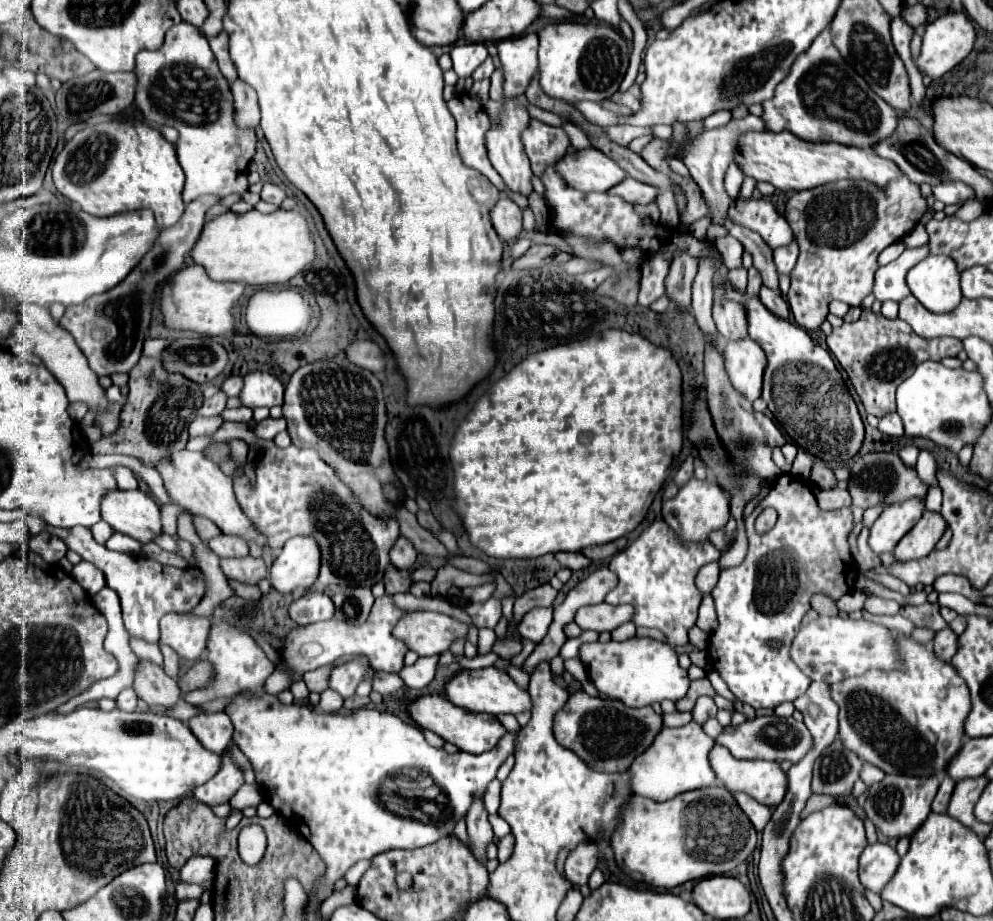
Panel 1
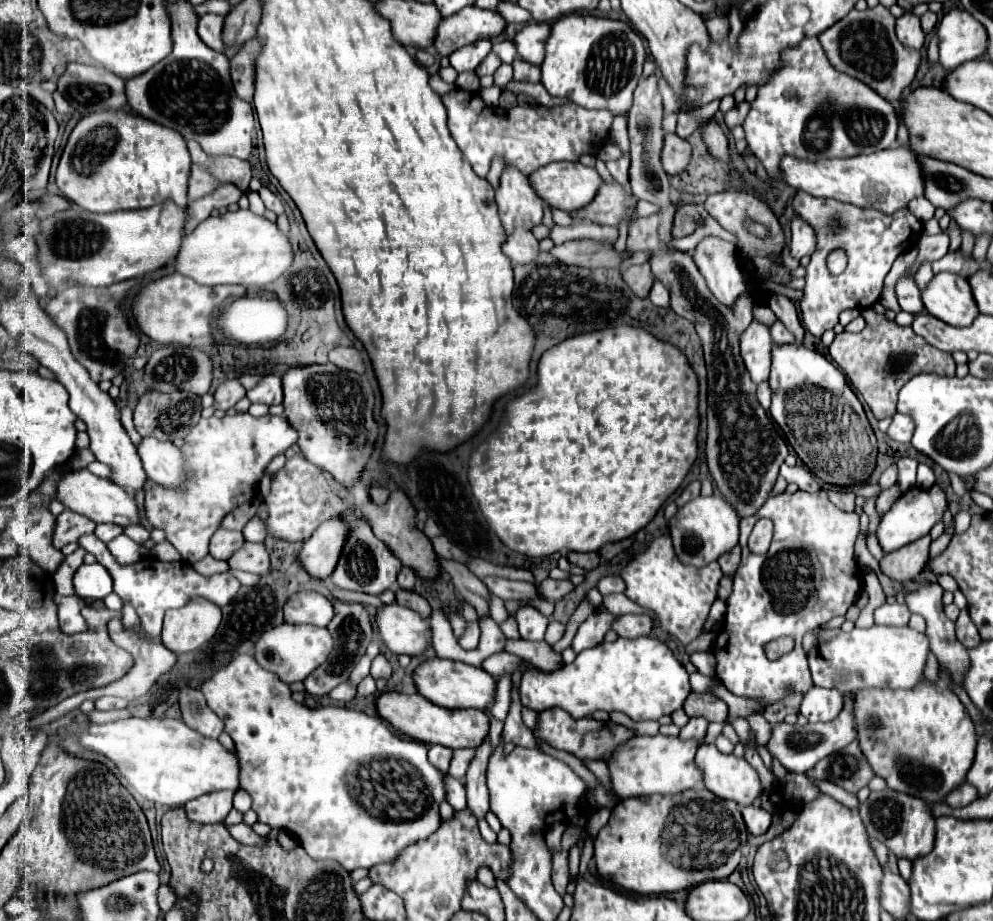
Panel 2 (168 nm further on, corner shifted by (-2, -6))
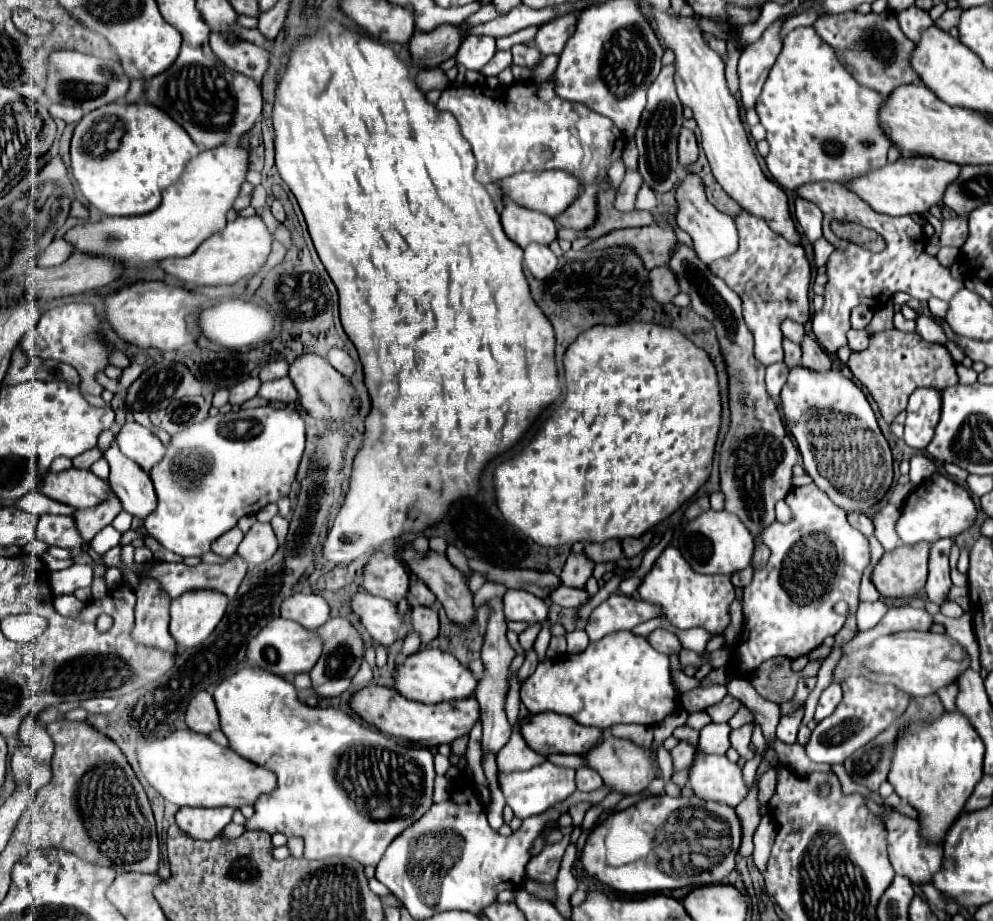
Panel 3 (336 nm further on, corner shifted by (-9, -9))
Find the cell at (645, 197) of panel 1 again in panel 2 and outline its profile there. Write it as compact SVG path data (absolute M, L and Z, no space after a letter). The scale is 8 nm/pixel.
M616 182L612 184L602 184L598 188L598 194L590 204L586 204L580 210L570 212L572 220L582 222L590 220L596 224L606 224L606 226L618 226L628 214L626 208L634 208L634 200L630 192Z

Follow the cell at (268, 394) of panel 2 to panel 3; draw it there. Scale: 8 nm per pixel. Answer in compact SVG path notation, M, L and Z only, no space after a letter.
M281 377L269 383L263 383L259 389L259 397L267 401L283 401L283 403L295 403L297 401L297 391L291 383L289 377Z

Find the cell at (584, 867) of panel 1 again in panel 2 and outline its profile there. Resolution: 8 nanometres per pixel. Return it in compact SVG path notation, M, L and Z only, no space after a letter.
M552 852L552 884L564 896L568 884L568 852Z

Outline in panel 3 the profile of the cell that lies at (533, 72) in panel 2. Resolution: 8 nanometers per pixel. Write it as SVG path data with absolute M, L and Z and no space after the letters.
M515 45L513 47L513 63L515 65L533 69L539 61L541 61L541 53L535 47L527 47L527 45Z

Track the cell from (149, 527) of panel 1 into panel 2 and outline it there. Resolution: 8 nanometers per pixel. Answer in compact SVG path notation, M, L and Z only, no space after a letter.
M76 470L76 472L62 474L56 482L56 498L66 508L94 520L96 524L112 522L112 524L120 524L122 528L126 528L128 524L138 524L140 510L136 506L136 500L130 494L126 494L126 490L122 490L120 486L114 486L106 478L98 478L88 470Z

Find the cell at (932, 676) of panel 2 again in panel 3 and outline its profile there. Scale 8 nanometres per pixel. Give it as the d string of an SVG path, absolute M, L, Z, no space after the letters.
M951 683L951 685L947 685L947 687L941 687L941 689L937 691L937 695L941 697L941 703L943 703L943 707L945 707L947 711L955 709L955 695L957 695L957 685L955 685L955 683Z

